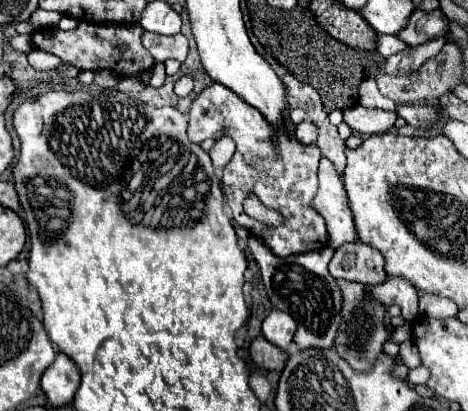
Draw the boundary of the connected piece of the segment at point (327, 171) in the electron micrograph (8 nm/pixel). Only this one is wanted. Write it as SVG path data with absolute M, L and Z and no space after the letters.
M321 158L319 164L319 192L313 200L315 210L325 218L329 232L329 246L335 250L345 242L357 242L353 216L349 210L343 182L335 172L331 160Z

